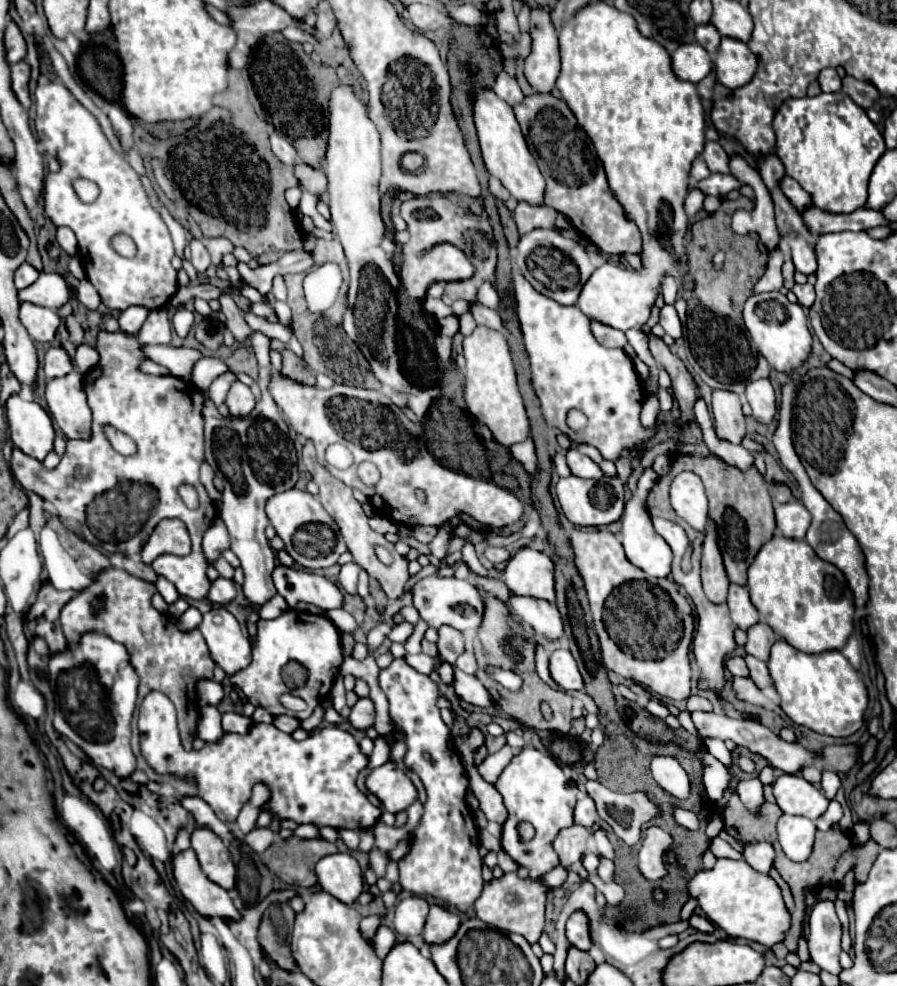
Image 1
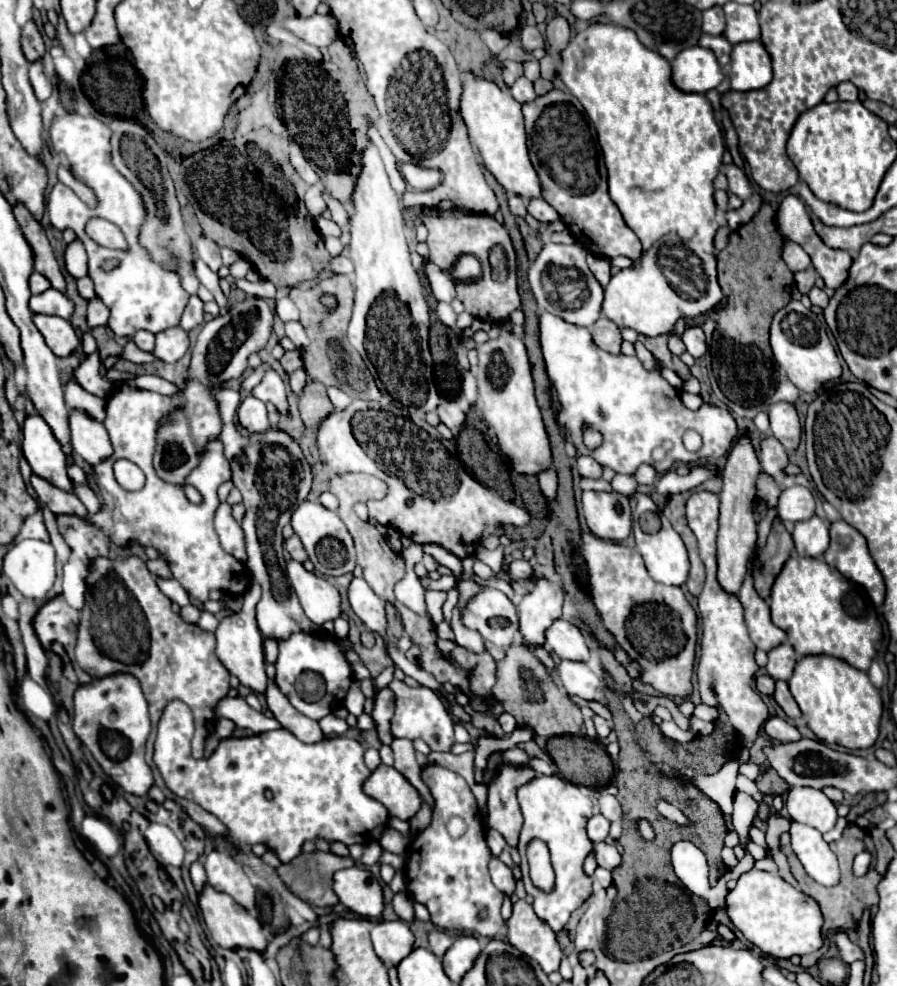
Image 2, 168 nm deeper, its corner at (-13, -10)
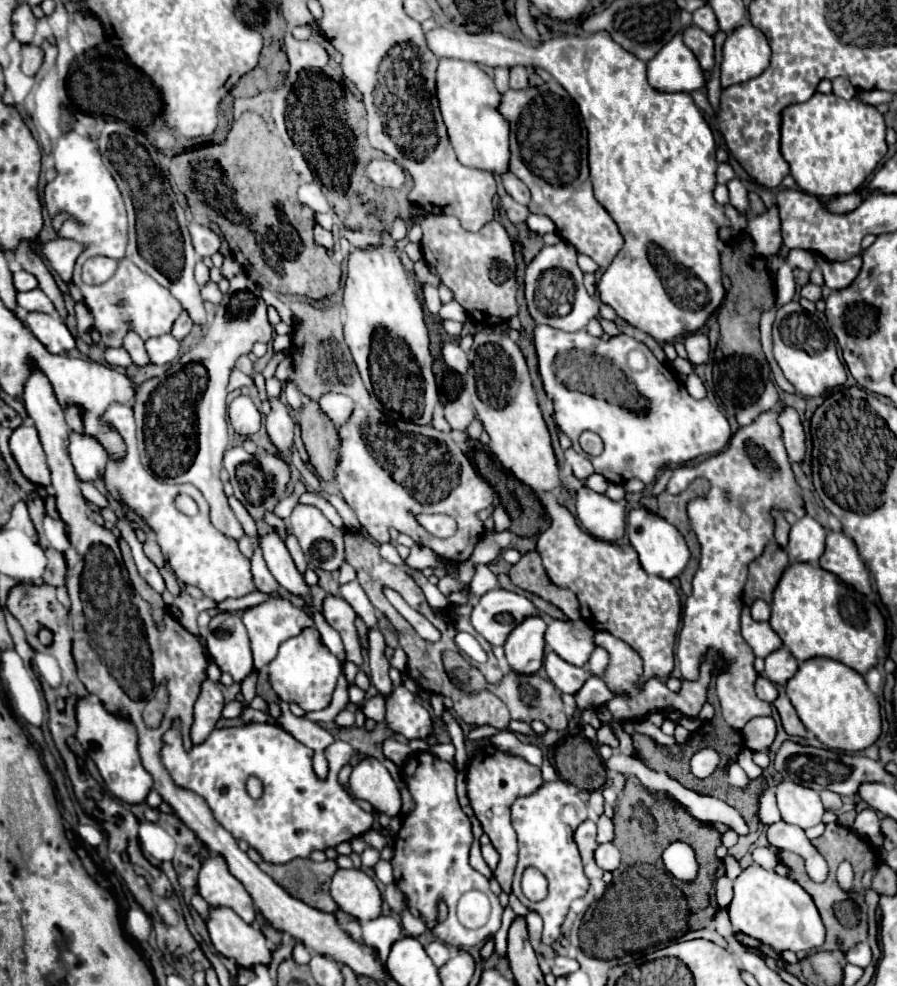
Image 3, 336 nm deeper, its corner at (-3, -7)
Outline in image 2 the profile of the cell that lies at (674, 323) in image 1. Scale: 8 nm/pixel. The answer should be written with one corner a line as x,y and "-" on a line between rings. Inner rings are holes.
692,326
684,332
682,336
684,344
686,344
686,350
694,356
694,358
700,358
706,354
706,336
704,336
704,330
700,326

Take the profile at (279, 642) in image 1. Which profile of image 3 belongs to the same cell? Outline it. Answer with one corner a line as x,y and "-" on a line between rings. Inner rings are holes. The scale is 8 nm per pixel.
310,627
300,635
284,641
280,645
278,655
268,665
268,669
270,669
270,685
282,701
296,703
304,711
320,711
330,705
332,691
336,689
336,681
342,673
342,663
322,645
318,631

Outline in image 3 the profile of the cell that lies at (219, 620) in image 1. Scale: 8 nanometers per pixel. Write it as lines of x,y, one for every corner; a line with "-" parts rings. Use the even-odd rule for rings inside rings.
216,613
210,621
210,633
206,635
206,643
214,663
222,671
230,673
236,683
240,683
246,675
252,673
254,665
250,641
238,613

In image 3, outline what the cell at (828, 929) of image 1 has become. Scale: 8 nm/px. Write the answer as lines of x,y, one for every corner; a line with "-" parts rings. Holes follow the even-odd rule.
858,943
858,945
854,945
852,949
848,949
848,951
846,951
846,961
852,963
852,965
858,965
858,967
870,965
872,953
870,953
868,943

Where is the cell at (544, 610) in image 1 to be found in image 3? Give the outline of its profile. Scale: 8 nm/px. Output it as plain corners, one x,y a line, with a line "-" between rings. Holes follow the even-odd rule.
550,621
546,629
546,643
564,661
584,667
594,651
594,629
584,621

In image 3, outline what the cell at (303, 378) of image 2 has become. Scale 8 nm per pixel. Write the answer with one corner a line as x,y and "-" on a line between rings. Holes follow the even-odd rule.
288,379
288,381
286,381
286,389
284,389
284,393
286,393
288,405
290,405
292,409
300,409
300,407
302,407
300,391
298,391
298,387
296,387
296,383
294,383
292,379

